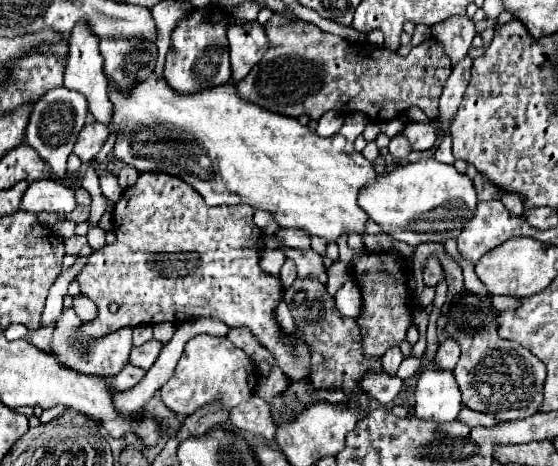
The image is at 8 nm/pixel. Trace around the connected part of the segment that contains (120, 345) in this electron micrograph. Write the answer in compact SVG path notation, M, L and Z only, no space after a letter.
M65 308L61 318L55 324L55 332L53 332L53 340L51 340L51 350L53 354L59 358L61 364L83 372L83 374L97 374L97 376L115 376L127 362L129 362L129 354L131 354L131 336L133 336L133 328L121 328L115 334L109 334L107 338L99 338L99 342L95 342L95 346L75 346L75 342L71 342L71 330L75 330L75 326L79 326L79 318L75 314L73 308Z

